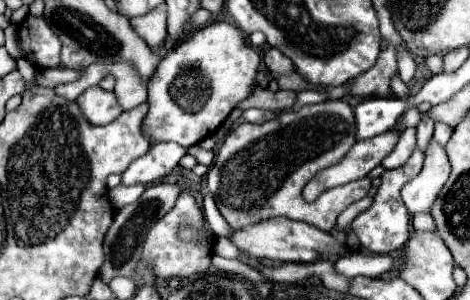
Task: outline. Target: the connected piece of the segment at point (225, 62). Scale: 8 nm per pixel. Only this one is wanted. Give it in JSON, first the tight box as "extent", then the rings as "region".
{"extent":[147,21,261,147],"region":[[[213,21],[167,53],[149,85],[147,137],[155,143],[175,141],[183,147],[211,137],[227,115],[247,99],[257,83],[261,57],[249,47],[239,29],[225,21]]]}

